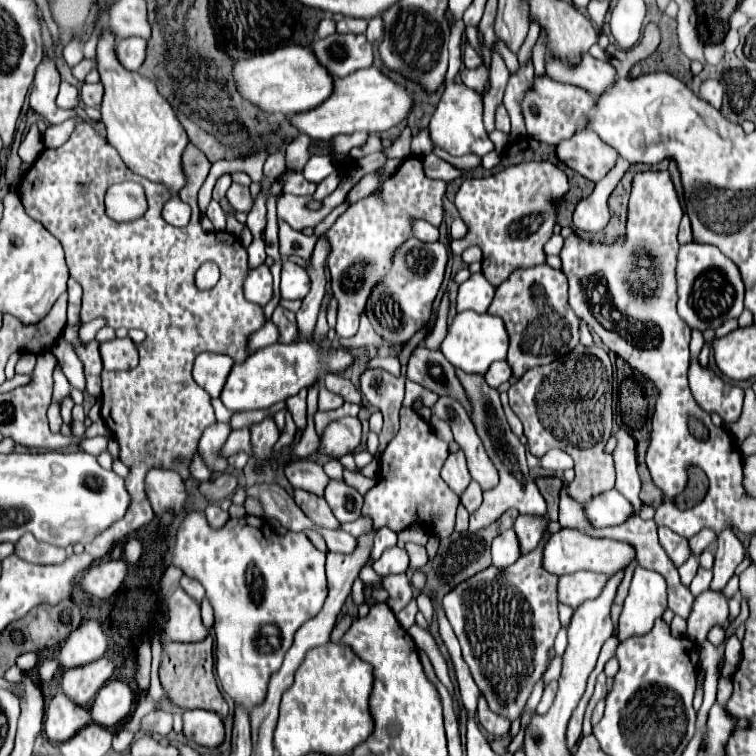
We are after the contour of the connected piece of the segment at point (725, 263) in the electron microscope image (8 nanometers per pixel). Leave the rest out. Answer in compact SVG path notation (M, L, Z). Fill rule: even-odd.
M686 243L678 253L678 313L692 329L716 329L744 311L744 283L734 261L706 243Z

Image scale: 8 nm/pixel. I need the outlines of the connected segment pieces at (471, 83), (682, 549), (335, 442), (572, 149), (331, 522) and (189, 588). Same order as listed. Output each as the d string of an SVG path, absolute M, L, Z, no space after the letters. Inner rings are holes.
M484 64L476 69L464 69L464 71L460 71L460 77L462 77L464 85L470 87L470 89L476 89L478 93L484 91L484 83L489 79L489 74L490 70Z
M660 527L658 535L660 535L660 545L666 551L666 555L670 557L670 561L674 563L674 567L680 567L690 557L688 541L666 527Z
M342 417L330 423L320 439L320 451L330 457L354 453L362 439L362 425L358 417Z
M578 129L574 137L556 145L556 157L588 181L600 181L614 167L618 153L592 129Z
M296 489L294 491L294 499L296 499L298 507L304 511L304 515L310 521L314 521L314 525L326 527L326 529L340 529L340 523L334 517L332 509L326 505L326 499L324 497L318 497L318 495L310 493L310 491Z
M182 577L182 579L180 579L180 587L182 587L190 597L194 597L198 603L202 603L202 599L204 599L204 587L202 587L198 581L194 581L194 579L190 579L190 577Z

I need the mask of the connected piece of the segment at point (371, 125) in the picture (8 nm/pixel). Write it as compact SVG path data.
M374 67L360 69L344 79L334 81L334 93L316 109L310 109L308 113L294 113L288 115L288 123L294 125L300 133L308 135L316 141L330 141L336 135L350 135L354 131L388 131L390 127L398 125L402 119L406 119L408 111L412 107L412 95L390 81L386 75L382 75Z

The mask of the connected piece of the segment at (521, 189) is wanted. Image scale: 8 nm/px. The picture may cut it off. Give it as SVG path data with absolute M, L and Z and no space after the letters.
M544 161L544 163L518 163L512 167L506 167L504 171L490 175L490 177L482 177L482 179L466 179L454 199L454 205L460 213L460 219L466 223L468 233L462 239L454 239L452 241L452 251L458 255L458 251L464 251L466 247L480 247L482 249L482 273L484 277L498 287L502 281L506 281L506 277L514 271L514 267L522 267L522 265L542 265L546 259L544 253L544 243L550 239L552 235L552 227L554 227L554 199L560 199L562 195L566 195L568 191L568 179L566 175L552 163Z

